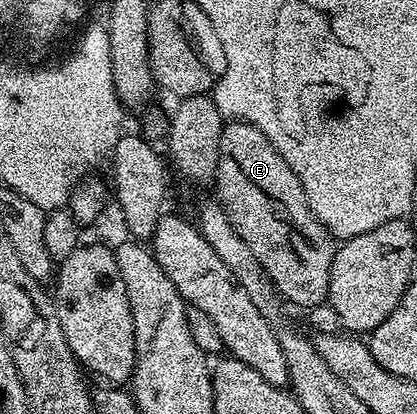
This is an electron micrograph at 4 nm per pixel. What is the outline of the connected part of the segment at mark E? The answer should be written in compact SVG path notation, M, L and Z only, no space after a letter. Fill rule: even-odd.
M229 120L225 124L222 131L222 143L218 147L218 167L216 168L214 178L215 185L217 193L215 196L218 198L219 205L226 211L234 231L238 231L238 235L242 235L242 243L246 243L246 247L250 247L250 252L254 254L254 259L258 259L258 263L264 269L264 274L272 280L272 288L280 294L281 298L287 304L289 301L290 304L297 305L301 311L307 311L325 304L328 300L328 292L330 291L330 269L338 248L337 242L332 234L329 233L328 228L314 215L314 211L310 211L308 200L306 199L306 191L302 191L302 183L298 179L298 175L294 175L294 171L290 171L290 163L286 163L286 159L282 159L282 155L278 155L274 143L270 143L270 139L266 139L266 135L262 135L262 131L258 131L258 127L254 127L245 121Z

